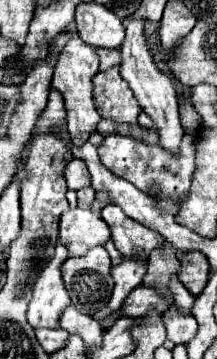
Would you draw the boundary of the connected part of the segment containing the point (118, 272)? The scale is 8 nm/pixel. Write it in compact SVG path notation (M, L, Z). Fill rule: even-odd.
M125 257L121 265L111 269L115 287L113 287L113 295L109 301L109 311L115 313L121 309L125 295L129 295L137 285L141 285L143 275L145 275L145 263L141 259L133 259L133 257Z

